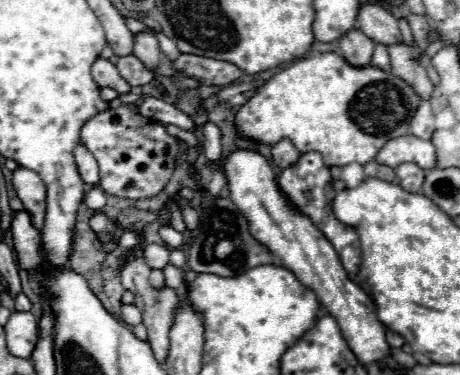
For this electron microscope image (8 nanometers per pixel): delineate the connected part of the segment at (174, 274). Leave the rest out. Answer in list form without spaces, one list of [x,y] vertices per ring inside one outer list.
[[[166,266],[164,268],[164,276],[166,276],[166,282],[164,282],[164,286],[168,286],[168,288],[180,288],[180,286],[184,286],[184,270],[182,268],[176,268],[176,266]]]

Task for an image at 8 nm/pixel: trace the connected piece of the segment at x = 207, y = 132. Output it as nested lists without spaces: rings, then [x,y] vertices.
[[[208,122],[202,128],[202,134],[204,134],[204,142],[202,142],[204,156],[210,162],[218,162],[220,156],[222,156],[222,144],[220,144],[220,130],[218,130],[218,126],[212,124],[212,122]]]

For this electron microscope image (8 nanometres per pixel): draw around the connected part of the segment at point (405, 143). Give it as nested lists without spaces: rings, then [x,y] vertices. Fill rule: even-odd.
[[[408,134],[388,140],[376,154],[376,162],[390,168],[396,168],[402,162],[414,162],[426,170],[436,166],[436,150],[428,140],[420,140]]]

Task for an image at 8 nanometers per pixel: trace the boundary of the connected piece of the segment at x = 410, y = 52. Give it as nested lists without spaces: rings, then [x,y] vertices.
[[[394,44],[388,48],[390,60],[392,60],[392,72],[400,76],[406,84],[412,84],[412,90],[422,98],[430,100],[434,92],[434,84],[430,82],[426,74],[426,66],[418,64],[418,56],[412,46],[406,44]]]

